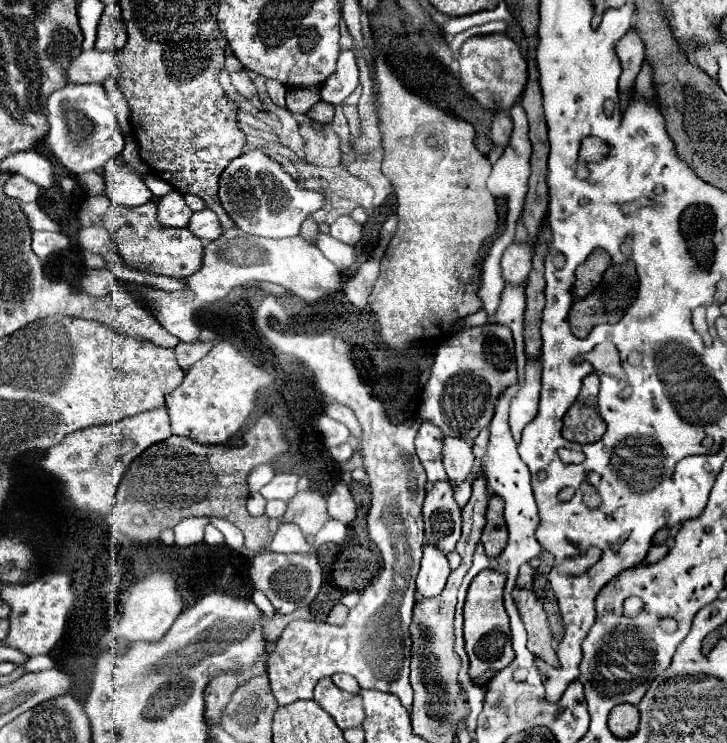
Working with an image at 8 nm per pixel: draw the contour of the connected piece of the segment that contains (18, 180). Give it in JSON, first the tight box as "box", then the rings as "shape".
{"box":[4,175,40,203],"shape":[[[12,175],[12,179],[8,179],[8,183],[6,183],[4,193],[8,197],[14,197],[14,199],[22,201],[22,203],[32,203],[32,201],[38,199],[40,189],[30,179],[26,179],[22,175]]]}

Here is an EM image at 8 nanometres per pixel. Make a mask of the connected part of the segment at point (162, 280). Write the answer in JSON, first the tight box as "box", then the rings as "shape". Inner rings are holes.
{"box":[148,275,182,289],"shape":[[[150,275],[148,285],[156,285],[160,289],[180,289],[182,281],[174,279],[174,277],[156,277],[156,275]]]}

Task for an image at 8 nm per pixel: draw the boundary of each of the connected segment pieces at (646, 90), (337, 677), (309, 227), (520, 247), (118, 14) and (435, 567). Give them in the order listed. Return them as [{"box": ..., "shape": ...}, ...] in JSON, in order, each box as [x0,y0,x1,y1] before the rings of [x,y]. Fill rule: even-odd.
[{"box":[636,61,654,99],"shape":[[[644,61],[638,77],[636,77],[636,95],[642,95],[642,97],[648,97],[652,99],[654,93],[652,93],[652,67],[648,61]]]},{"box":[332,673,360,693],"shape":[[[336,673],[332,676],[332,680],[336,686],[344,691],[357,693],[360,690],[358,682],[351,675]]]},{"box":[300,219,320,243],"shape":[[[308,219],[308,221],[304,221],[304,225],[302,225],[302,231],[300,231],[300,237],[302,237],[304,241],[316,243],[316,237],[318,237],[318,233],[320,233],[320,229],[318,229],[318,225],[316,225],[316,221],[314,221],[314,219]]]},{"box":[502,243,532,283],"shape":[[[512,243],[502,257],[502,277],[510,283],[524,283],[532,269],[530,243]]]},{"box":[96,3,126,51],"shape":[[[110,3],[104,9],[104,17],[98,25],[96,49],[100,51],[118,51],[126,43],[126,29],[122,21],[122,9],[118,3]]]},{"box":[416,543,450,597],"shape":[[[426,543],[422,567],[416,577],[416,591],[422,593],[422,597],[436,597],[442,593],[448,575],[450,575],[448,555],[438,545]]]}]

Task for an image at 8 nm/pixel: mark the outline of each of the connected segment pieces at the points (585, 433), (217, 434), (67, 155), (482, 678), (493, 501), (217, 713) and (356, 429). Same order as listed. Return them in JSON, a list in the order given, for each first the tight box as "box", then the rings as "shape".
[{"box":[562,373,606,443],"shape":[[[590,373],[582,381],[580,395],[564,415],[562,435],[576,443],[600,441],[606,433],[606,421],[598,413],[598,373]]]},{"box":[166,343,274,445],"shape":[[[216,343],[204,359],[196,361],[186,371],[182,385],[166,397],[174,435],[188,435],[194,441],[206,445],[228,441],[252,413],[256,391],[272,383],[274,377],[262,367],[256,367],[232,343]]]},{"box":[48,83,124,175],"shape":[[[68,83],[48,97],[48,113],[48,147],[70,173],[82,175],[88,171],[98,171],[108,159],[120,157],[124,149],[124,137],[118,127],[112,103],[106,97],[104,85]]]},{"box":[464,569,514,685],"shape":[[[496,569],[480,571],[470,583],[464,603],[464,639],[466,639],[466,653],[470,657],[470,677],[480,685],[490,681],[490,677],[494,677],[494,673],[506,667],[514,657],[510,641],[510,623],[502,603],[504,583],[506,583],[504,573]]]},{"box":[482,495,508,557],"shape":[[[498,495],[490,497],[488,513],[486,513],[486,527],[482,533],[482,543],[488,557],[498,557],[508,543],[508,529],[504,521],[504,501]]]},{"box":[204,673,238,725],"shape":[[[222,673],[212,683],[208,683],[204,691],[204,701],[206,701],[204,717],[208,725],[220,725],[222,711],[230,703],[230,697],[236,687],[238,687],[238,675],[232,673]]]},{"box":[328,403,362,439],"shape":[[[334,403],[334,405],[330,405],[330,407],[328,407],[328,415],[330,415],[330,417],[334,417],[334,419],[338,419],[338,421],[342,421],[342,423],[352,431],[352,435],[354,435],[356,439],[362,435],[362,429],[360,429],[358,421],[356,421],[354,413],[352,413],[348,407]]]}]

